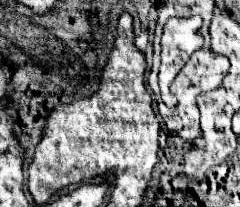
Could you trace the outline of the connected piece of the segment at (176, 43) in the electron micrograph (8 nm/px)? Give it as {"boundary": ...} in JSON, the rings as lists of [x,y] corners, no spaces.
{"boundary":[[[192,16],[186,20],[170,18],[164,26],[162,34],[162,64],[158,72],[162,102],[168,104],[168,108],[176,106],[176,98],[170,92],[170,84],[180,72],[180,68],[186,64],[186,60],[204,46],[204,38],[200,34],[202,18]]]}

